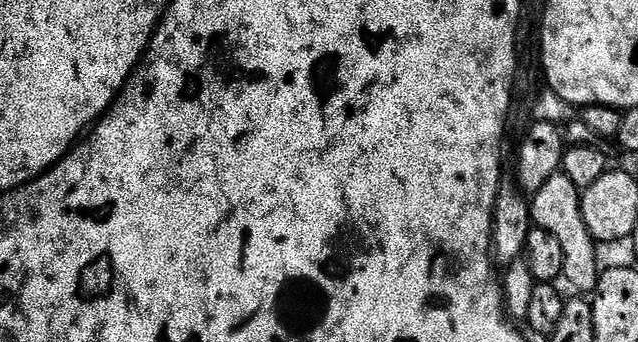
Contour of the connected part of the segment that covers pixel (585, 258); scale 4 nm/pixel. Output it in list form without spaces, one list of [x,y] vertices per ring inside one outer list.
[[[559,172],[551,175],[539,191],[532,194],[531,212],[533,214],[533,223],[536,228],[543,231],[551,231],[555,239],[559,239],[559,244],[563,246],[563,277],[569,280],[577,288],[576,292],[581,295],[589,295],[597,288],[597,278],[599,268],[597,269],[597,249],[598,242],[587,231],[587,223],[583,223],[581,214],[581,193],[567,179],[565,173]]]

